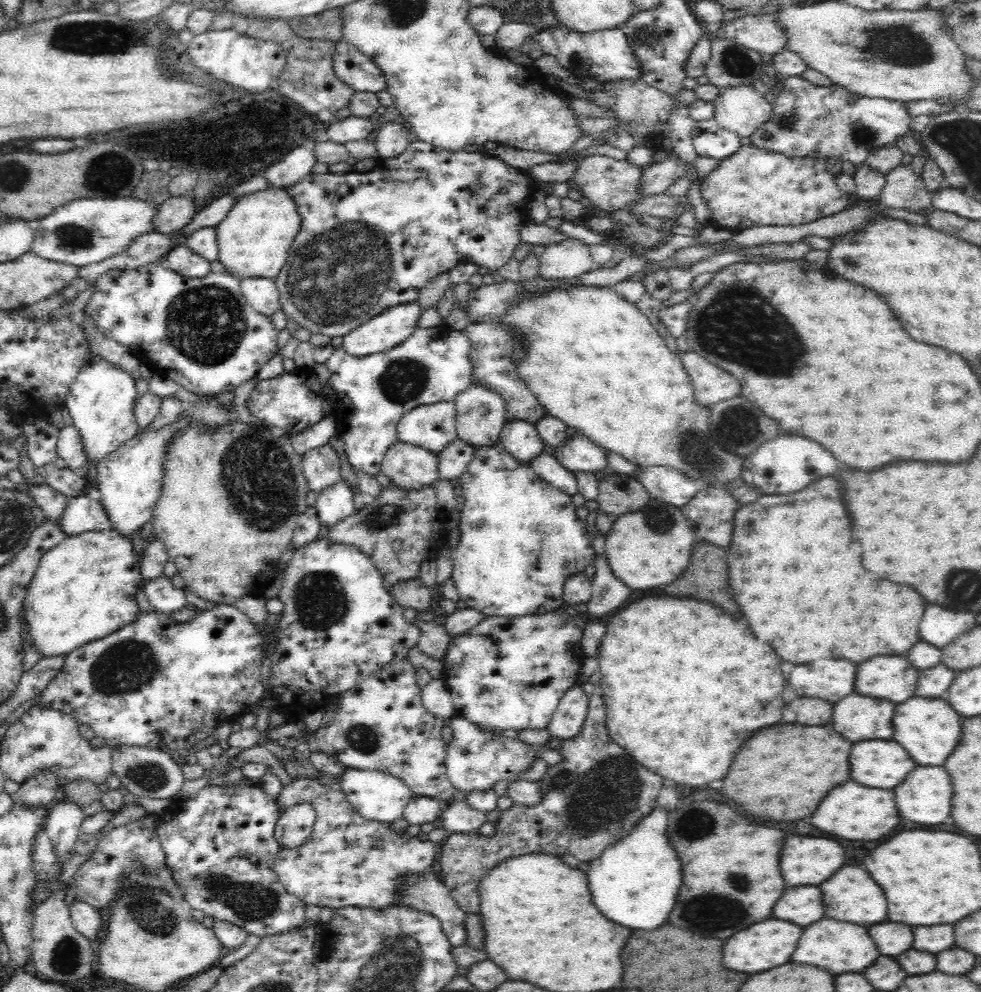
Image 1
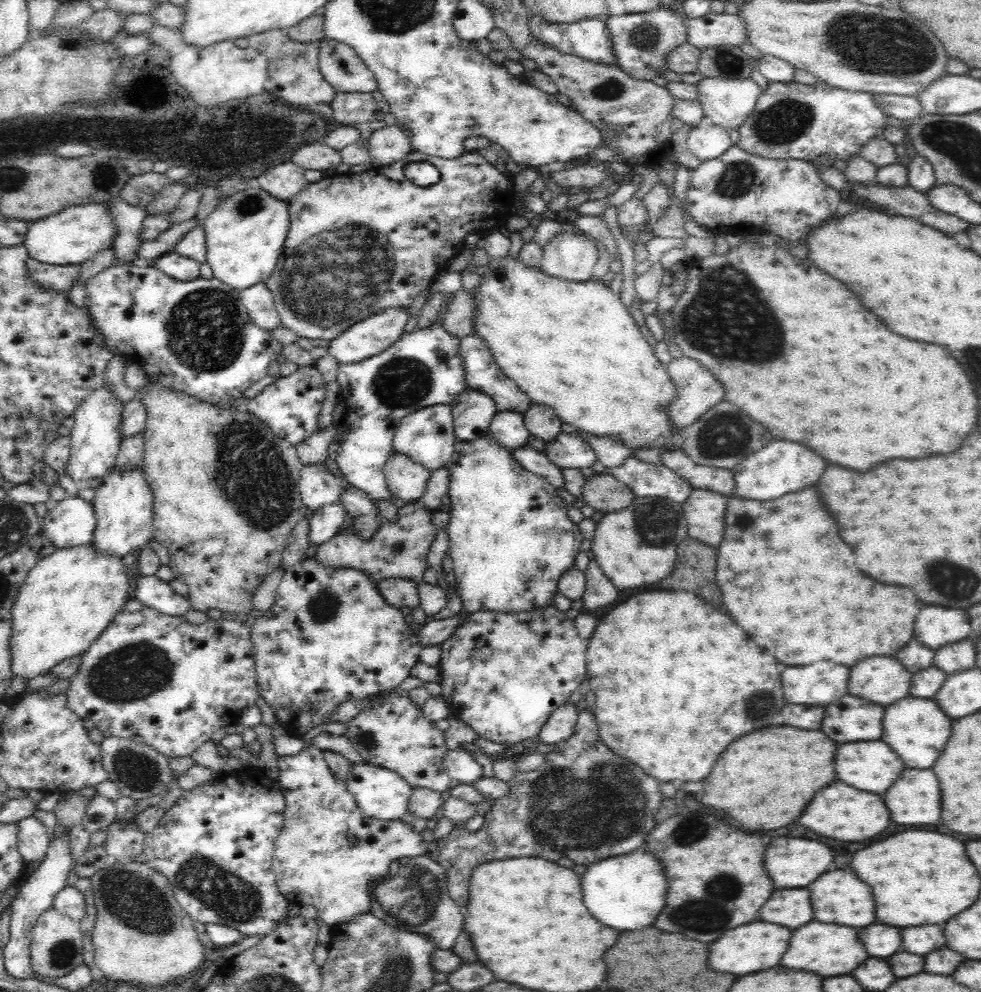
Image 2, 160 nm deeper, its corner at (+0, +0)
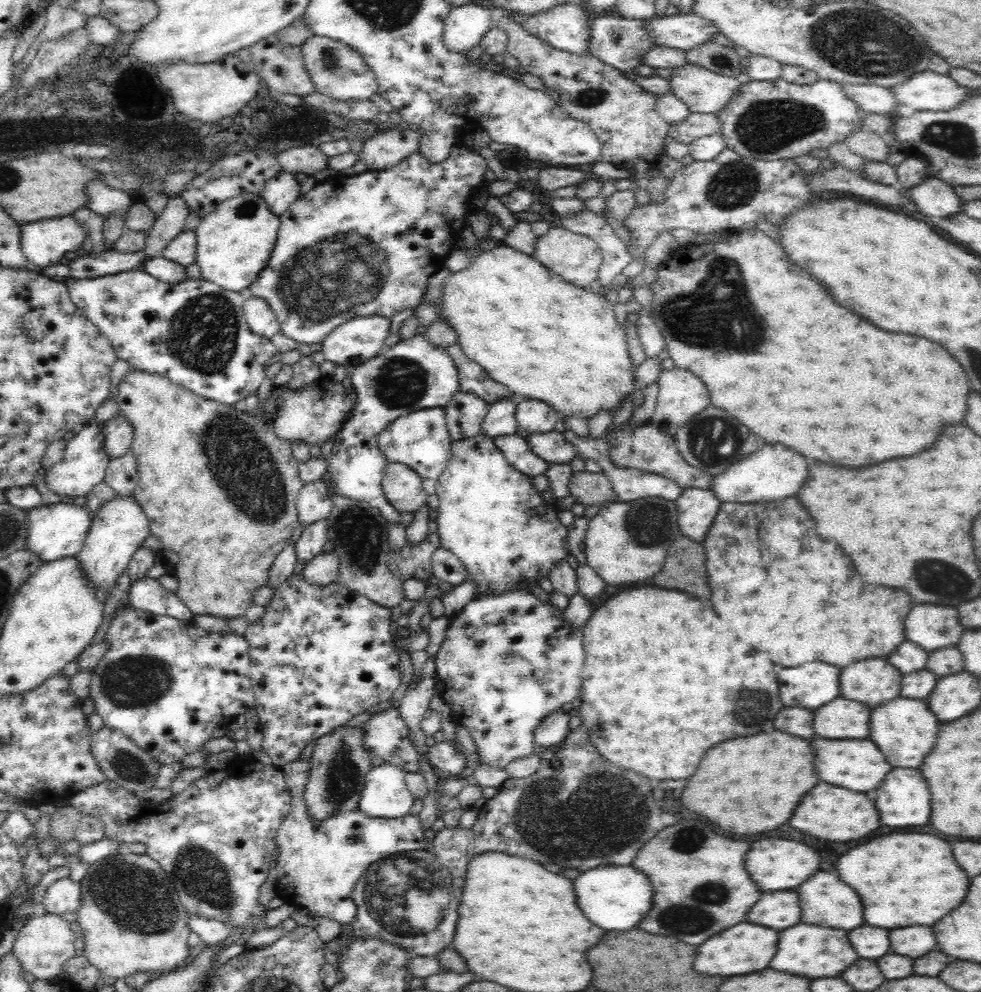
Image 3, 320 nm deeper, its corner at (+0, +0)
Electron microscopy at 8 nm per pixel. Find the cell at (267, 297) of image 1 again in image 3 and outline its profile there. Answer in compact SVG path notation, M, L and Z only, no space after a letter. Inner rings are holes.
M247 297L243 304L243 314L248 329L257 336L270 339L280 333L280 324L264 300Z

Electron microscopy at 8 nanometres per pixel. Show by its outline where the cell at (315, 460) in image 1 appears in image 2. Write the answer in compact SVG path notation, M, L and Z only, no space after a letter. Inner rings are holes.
M324 465L303 466L298 481L300 500L307 509L319 508L339 503L340 493L347 482L334 477Z

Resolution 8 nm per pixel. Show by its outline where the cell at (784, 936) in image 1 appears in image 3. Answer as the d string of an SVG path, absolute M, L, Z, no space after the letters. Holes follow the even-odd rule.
M740 922L712 938L708 938L704 944L698 946L698 954L694 960L694 968L700 974L708 976L740 976L748 972L758 972L768 968L770 958L776 952L776 942L778 942L778 932L772 928L762 928L758 924L748 924Z

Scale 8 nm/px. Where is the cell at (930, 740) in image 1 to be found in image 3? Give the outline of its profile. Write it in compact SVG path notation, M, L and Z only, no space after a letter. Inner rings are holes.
M896 698L870 712L870 740L884 752L892 768L918 768L938 736L938 718L922 700Z

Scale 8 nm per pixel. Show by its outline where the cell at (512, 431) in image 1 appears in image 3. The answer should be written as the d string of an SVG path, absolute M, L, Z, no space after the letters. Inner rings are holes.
M498 398L496 402L488 403L486 416L482 420L481 432L486 436L508 436L515 434L517 422L515 419L515 406L517 400L514 398Z

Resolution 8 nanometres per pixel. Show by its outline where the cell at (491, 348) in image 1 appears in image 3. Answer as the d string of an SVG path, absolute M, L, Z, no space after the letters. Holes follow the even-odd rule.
M458 343L448 346L446 351L448 351L448 355L452 357L454 367L456 367L459 391L479 396L487 403L496 402L498 398L504 398L504 396L515 399L508 388L491 380L486 374L486 371L484 371L478 363L474 363L474 361L468 359L468 357L462 353L462 349L460 349Z

